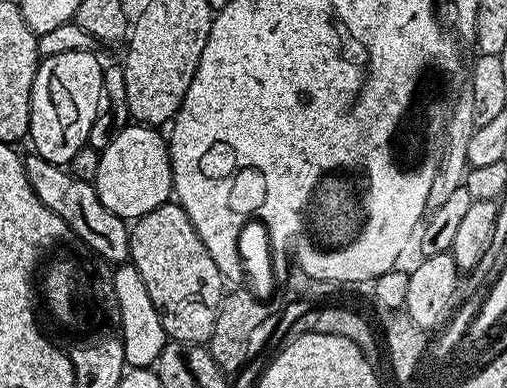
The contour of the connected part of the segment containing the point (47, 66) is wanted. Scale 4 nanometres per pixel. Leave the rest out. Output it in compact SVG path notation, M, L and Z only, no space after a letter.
M68 51L58 55L46 55L38 62L31 89L31 117L28 138L33 139L32 150L39 157L58 165L68 165L71 157L89 142L91 125L99 109L101 96L101 73L103 63L96 59L93 51Z

